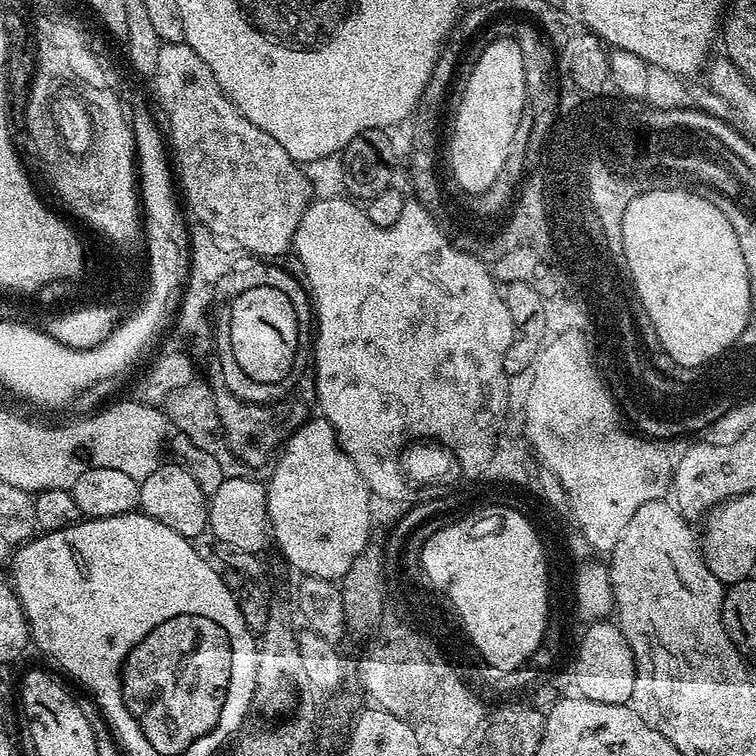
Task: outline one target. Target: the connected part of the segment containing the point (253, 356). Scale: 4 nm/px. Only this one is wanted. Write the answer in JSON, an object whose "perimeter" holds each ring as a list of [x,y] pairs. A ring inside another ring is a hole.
{"perimeter":[[[259,286],[255,287],[254,290],[248,290],[245,293],[238,294],[236,299],[231,301],[230,307],[232,308],[227,311],[230,322],[230,339],[234,350],[234,357],[238,360],[238,364],[241,366],[242,370],[244,370],[250,378],[254,378],[256,382],[278,383],[283,385],[287,376],[291,374],[292,367],[297,367],[298,364],[296,356],[296,351],[299,348],[298,318],[295,317],[294,306],[291,304],[290,300],[286,298],[286,295],[282,294],[281,291],[274,290],[271,286]]]}

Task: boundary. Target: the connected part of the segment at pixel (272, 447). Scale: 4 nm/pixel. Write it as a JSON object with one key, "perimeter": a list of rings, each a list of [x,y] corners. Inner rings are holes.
{"perimeter":[[[308,368],[301,369],[299,372],[301,372],[298,380],[300,396],[292,400],[286,398],[272,405],[242,402],[223,386],[215,391],[215,406],[218,410],[219,424],[223,428],[227,444],[234,456],[250,470],[256,470],[264,465],[270,454],[273,451],[274,454],[279,446],[287,441],[292,431],[295,431],[307,417],[306,404],[311,405],[316,396],[315,373]]]}

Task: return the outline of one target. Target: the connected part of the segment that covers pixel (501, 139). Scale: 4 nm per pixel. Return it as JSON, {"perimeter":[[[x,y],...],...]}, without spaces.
{"perimeter":[[[502,37],[490,42],[476,60],[471,61],[472,73],[464,84],[464,97],[456,108],[456,117],[452,120],[452,141],[448,144],[448,164],[452,167],[452,176],[456,184],[467,194],[477,194],[492,186],[502,166],[510,154],[518,122],[526,113],[528,90],[526,68],[522,62],[519,44],[510,37]]]}

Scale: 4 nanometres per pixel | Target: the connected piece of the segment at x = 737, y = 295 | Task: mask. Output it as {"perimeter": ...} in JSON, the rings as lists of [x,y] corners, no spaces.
{"perimeter":[[[656,190],[646,196],[639,192],[638,198],[632,199],[632,208],[626,208],[622,216],[622,238],[626,246],[626,262],[632,263],[632,289],[636,293],[636,299],[644,307],[648,315],[651,331],[656,332],[659,347],[676,363],[684,367],[701,367],[707,360],[720,356],[724,351],[731,349],[742,334],[740,328],[744,328],[744,316],[748,316],[748,280],[744,280],[744,260],[740,260],[740,248],[736,248],[736,236],[732,236],[732,228],[724,224],[724,216],[716,212],[716,208],[708,208],[704,200],[697,201],[696,196],[684,195],[684,192],[671,194]]]}

